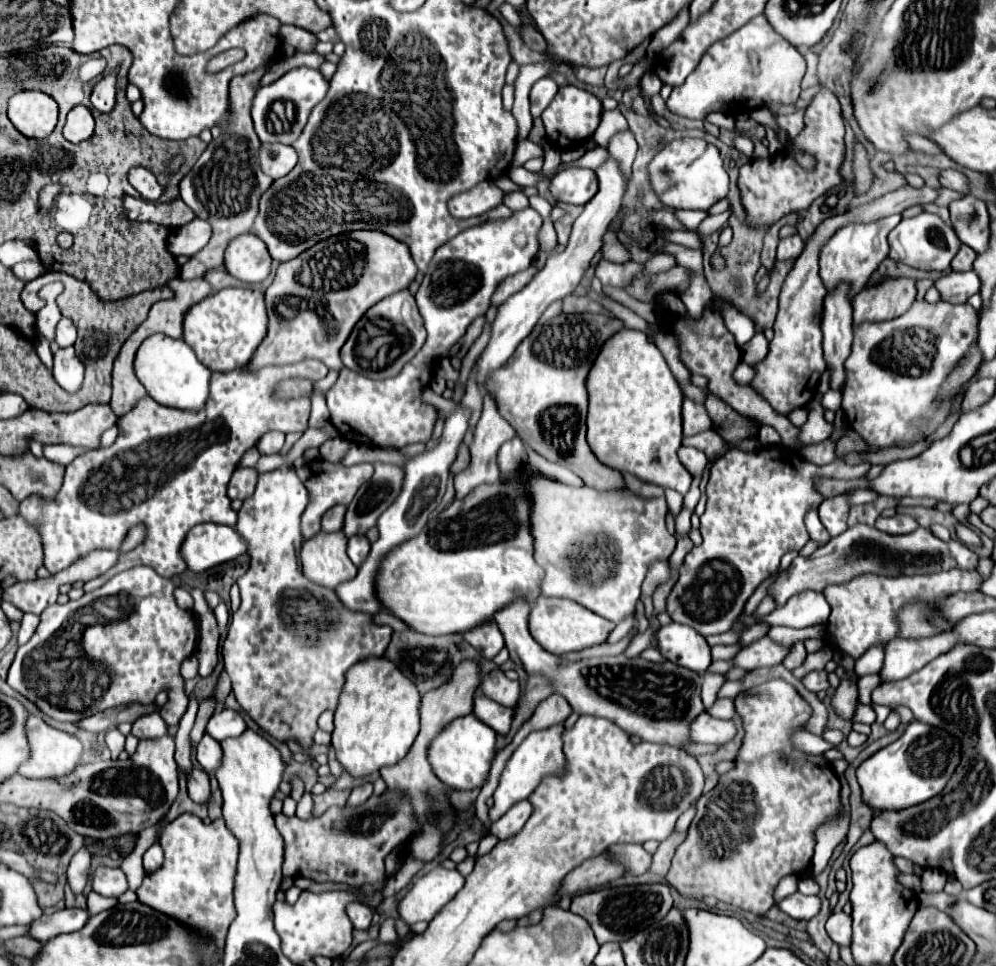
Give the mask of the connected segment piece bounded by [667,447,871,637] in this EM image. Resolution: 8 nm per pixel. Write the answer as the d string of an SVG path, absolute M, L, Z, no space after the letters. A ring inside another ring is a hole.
M785 447L761 451L729 449L711 467L707 509L701 515L703 543L687 553L679 581L667 597L671 619L701 631L705 637L729 631L753 591L777 573L781 557L787 551L799 551L809 541L805 515L823 501L815 481L821 477L859 479L869 467L869 463L847 465L839 459L817 467Z

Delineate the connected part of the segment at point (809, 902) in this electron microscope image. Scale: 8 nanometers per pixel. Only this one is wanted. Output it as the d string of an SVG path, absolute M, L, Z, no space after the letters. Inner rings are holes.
M797 891L785 899L781 899L777 903L777 907L793 919L805 919L807 921L819 913L821 900L816 895L805 896Z

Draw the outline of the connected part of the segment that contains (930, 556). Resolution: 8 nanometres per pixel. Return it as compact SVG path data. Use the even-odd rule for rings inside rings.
M869 525L849 527L845 533L833 537L829 543L821 545L809 557L795 557L787 571L781 571L777 579L767 587L767 595L775 599L777 605L785 605L789 597L801 591L817 591L821 593L829 585L849 583L851 579L871 573L883 577L899 577L899 575L927 575L937 571L947 571L957 567L957 561L951 553L951 543L941 541L931 533L931 529L919 527L907 535L889 535Z

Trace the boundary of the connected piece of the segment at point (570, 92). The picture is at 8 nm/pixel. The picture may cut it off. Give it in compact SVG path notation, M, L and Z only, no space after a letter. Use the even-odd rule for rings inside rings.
M575 85L561 87L541 115L547 133L567 135L567 143L581 143L591 137L601 119L601 101Z

